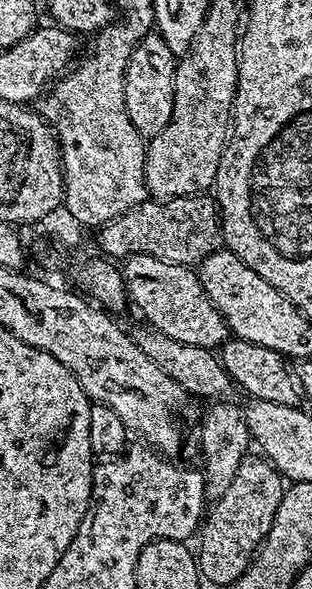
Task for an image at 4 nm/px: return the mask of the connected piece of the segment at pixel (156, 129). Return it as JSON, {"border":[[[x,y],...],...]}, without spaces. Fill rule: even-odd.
{"border":[[[151,32],[135,48],[125,73],[125,107],[129,113],[129,119],[146,139],[162,133],[173,115],[178,64],[178,59],[173,58],[173,54],[175,55],[174,47],[168,46],[161,39],[160,34]]]}

